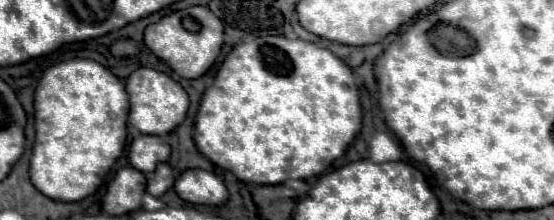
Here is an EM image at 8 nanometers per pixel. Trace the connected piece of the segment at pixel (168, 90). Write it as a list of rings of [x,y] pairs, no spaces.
[[[140,67],[134,73],[128,75],[126,79],[126,93],[130,97],[130,115],[128,115],[128,125],[144,135],[164,135],[174,131],[186,117],[188,111],[188,95],[176,83],[172,77],[166,73]]]

